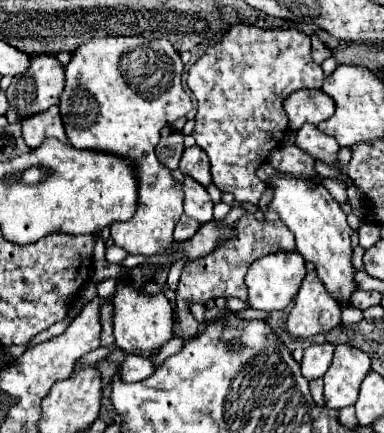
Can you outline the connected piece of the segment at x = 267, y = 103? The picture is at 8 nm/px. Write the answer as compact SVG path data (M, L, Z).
M234 24L190 66L186 84L198 100L192 136L208 154L212 182L220 192L234 194L238 202L258 204L266 182L256 178L256 168L290 130L282 108L284 98L300 88L322 88L324 74L310 52L310 36L296 28Z

